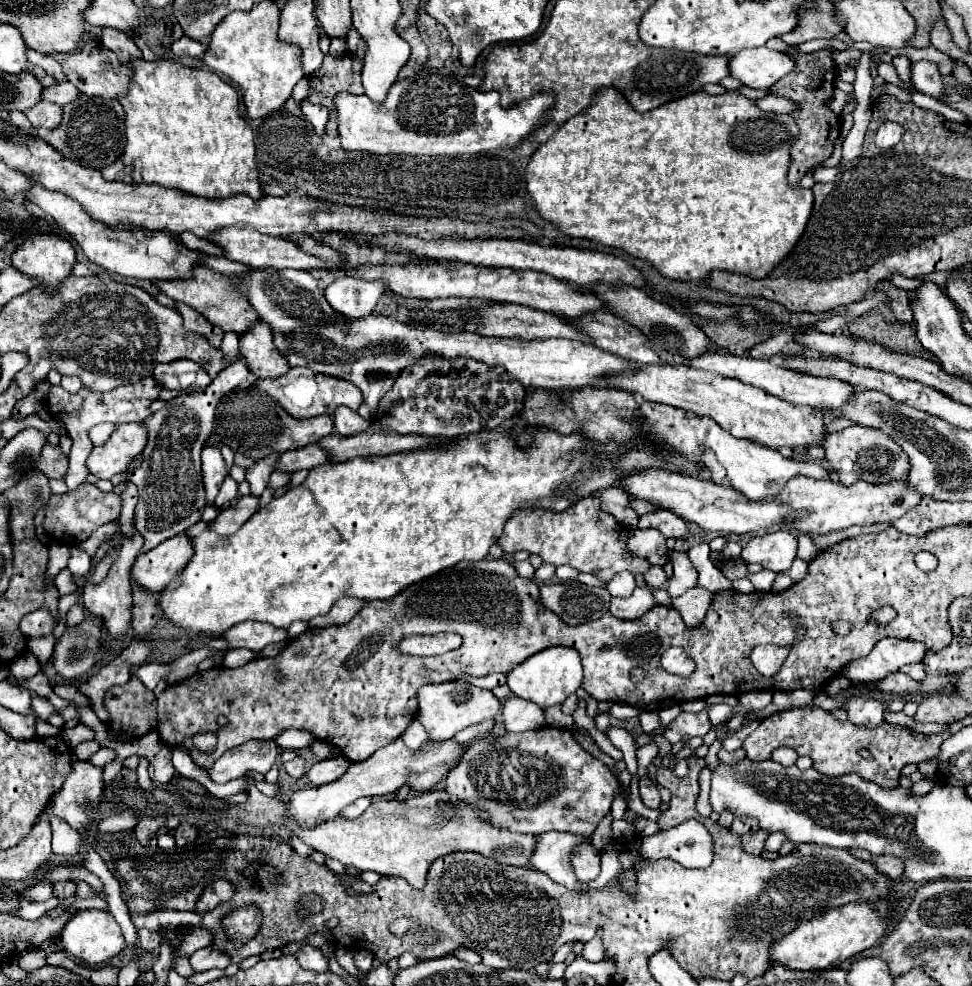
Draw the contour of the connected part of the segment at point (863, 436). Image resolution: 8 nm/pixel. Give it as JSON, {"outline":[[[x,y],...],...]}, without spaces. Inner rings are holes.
{"outline":[[[849,426],[841,432],[833,432],[825,436],[823,442],[825,458],[831,464],[831,468],[837,472],[839,480],[843,484],[853,484],[857,480],[865,480],[871,484],[885,484],[891,480],[905,480],[909,472],[909,460],[903,454],[903,450],[881,430],[863,428],[863,426]]]}

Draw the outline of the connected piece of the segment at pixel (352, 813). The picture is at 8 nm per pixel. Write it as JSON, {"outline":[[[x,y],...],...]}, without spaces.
{"outline":[[[359,798],[357,802],[345,806],[345,810],[339,816],[345,818],[345,820],[355,820],[355,818],[359,818],[369,808],[369,804],[371,804],[371,798]]]}

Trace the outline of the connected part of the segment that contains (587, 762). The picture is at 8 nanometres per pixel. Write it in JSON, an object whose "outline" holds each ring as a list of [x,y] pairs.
{"outline":[[[543,726],[541,730],[529,730],[521,734],[507,732],[501,738],[493,734],[475,738],[461,756],[459,764],[447,774],[445,790],[467,804],[481,808],[485,820],[493,822],[495,826],[523,834],[529,832],[535,836],[557,830],[589,838],[599,820],[611,810],[611,802],[619,792],[619,782],[601,760],[581,748],[571,730]]]}

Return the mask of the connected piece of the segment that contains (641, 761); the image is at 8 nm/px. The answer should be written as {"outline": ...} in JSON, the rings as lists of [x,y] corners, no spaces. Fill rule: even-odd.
{"outline":[[[649,742],[649,744],[643,744],[637,748],[637,764],[639,764],[639,776],[645,776],[647,774],[647,766],[649,762],[657,756],[659,748],[655,742]]]}

